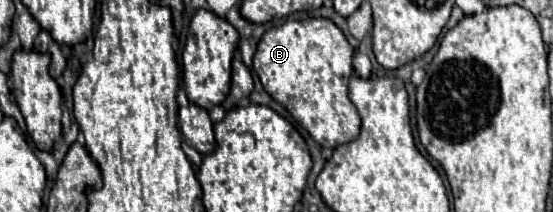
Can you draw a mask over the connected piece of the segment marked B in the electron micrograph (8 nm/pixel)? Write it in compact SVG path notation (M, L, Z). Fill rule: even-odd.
M311 17L311 19L303 19L303 21L285 21L279 27L267 29L255 51L253 69L259 75L263 89L275 101L279 101L291 113L291 117L303 129L307 129L309 135L321 147L335 149L337 145L353 141L359 135L359 127L361 127L361 117L359 117L355 105L347 97L347 85L349 85L349 77L353 73L351 61L353 61L353 47L345 39L343 31L325 17Z

